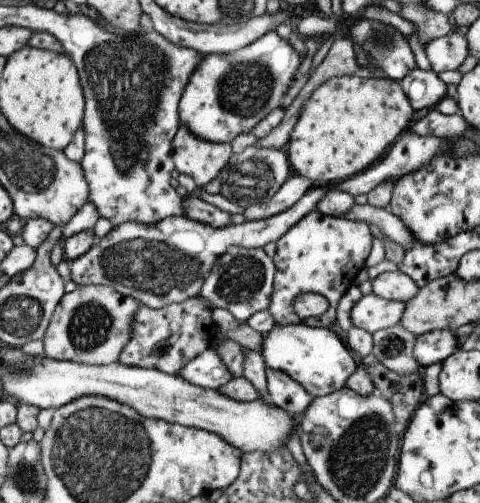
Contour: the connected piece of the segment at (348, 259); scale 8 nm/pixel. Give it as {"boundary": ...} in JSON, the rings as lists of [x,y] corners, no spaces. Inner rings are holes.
{"boundary":[[[313,209],[303,215],[301,220],[292,224],[277,240],[276,250],[272,257],[276,273],[272,278],[272,293],[267,310],[272,314],[274,325],[298,325],[304,324],[308,327],[326,327],[335,321],[335,307],[343,292],[353,285],[355,276],[362,268],[369,248],[371,248],[372,236],[369,228],[363,221],[350,221],[345,217],[332,217],[321,214]],[[300,292],[317,292],[325,297],[328,307],[320,316],[300,318],[292,310],[293,299]]]}

